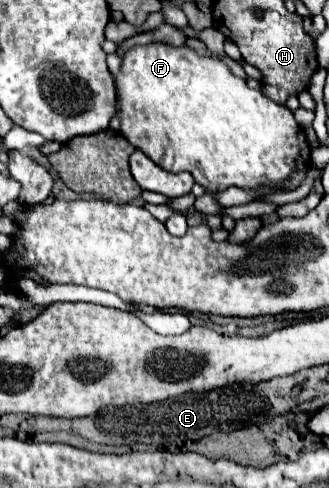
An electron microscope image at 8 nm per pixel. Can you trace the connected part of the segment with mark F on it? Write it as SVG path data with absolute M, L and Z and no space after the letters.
M146 44L146 46L134 46L130 48L124 58L122 58L122 66L120 66L120 74L116 76L116 88L118 88L118 104L120 104L120 120L122 120L122 128L120 132L124 134L124 138L138 150L142 150L148 158L152 158L160 168L168 170L168 172L190 172L194 176L194 180L206 188L206 192L220 192L220 190L226 190L230 186L238 186L238 188L244 188L244 190L258 190L262 186L266 188L278 188L282 184L286 184L290 180L290 176L296 172L296 170L302 170L302 168L308 168L310 166L310 146L308 146L308 140L306 140L306 134L304 130L296 124L294 120L294 114L282 106L282 104L276 104L272 102L270 98L266 98L260 90L252 90L246 86L246 82L242 78L236 78L230 68L216 60L216 58L206 58L206 56L198 56L192 48L188 46L180 46L180 48L174 48L174 46L168 46L168 44Z

